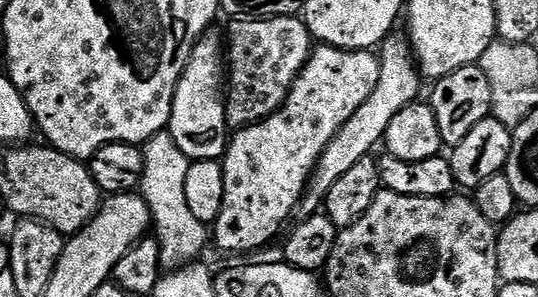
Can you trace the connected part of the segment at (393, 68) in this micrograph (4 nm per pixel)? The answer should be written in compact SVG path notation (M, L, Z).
M404 33L389 34L379 47L379 57L381 60L379 84L375 84L375 92L371 92L367 101L355 111L355 116L347 120L347 124L339 130L331 144L325 149L320 161L317 162L317 169L314 170L313 177L309 180L307 193L302 198L299 207L300 213L303 212L302 215L318 213L322 209L327 192L331 192L331 184L335 184L335 180L339 180L343 172L355 168L359 160L370 157L374 153L373 149L382 145L387 132L387 124L391 124L391 120L399 112L403 112L407 104L416 102L422 97L423 75L413 53L413 43Z

